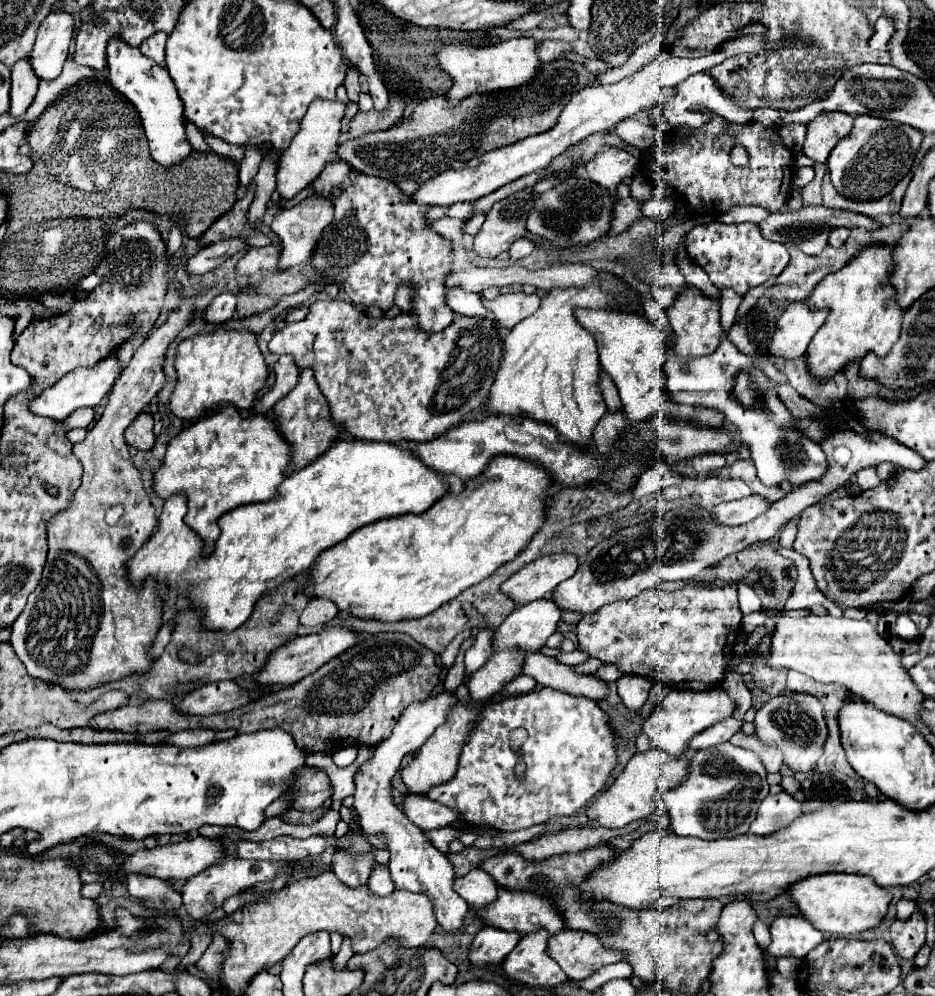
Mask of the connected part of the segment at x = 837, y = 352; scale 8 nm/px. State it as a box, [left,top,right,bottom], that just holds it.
[806,244,904,378]

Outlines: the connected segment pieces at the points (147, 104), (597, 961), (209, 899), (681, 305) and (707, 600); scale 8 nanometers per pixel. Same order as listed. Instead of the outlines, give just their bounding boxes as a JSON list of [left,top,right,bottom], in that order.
[[106,38,192,166],[548,930,622,980],[182,860,284,920],[668,286,722,356],[578,582,742,692]]

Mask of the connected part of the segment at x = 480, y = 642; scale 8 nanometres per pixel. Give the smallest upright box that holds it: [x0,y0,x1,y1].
[464,626,494,672]

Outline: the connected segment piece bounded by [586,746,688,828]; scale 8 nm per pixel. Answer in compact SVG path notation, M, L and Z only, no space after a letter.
M650 746L648 752L644 754L634 754L624 772L616 778L616 782L602 792L592 806L588 808L588 818L604 828L622 828L628 826L634 820L646 818L656 810L656 792L668 792L672 788L678 788L688 780L688 758L674 758L662 752L656 746Z

